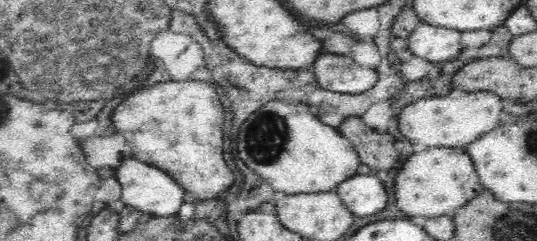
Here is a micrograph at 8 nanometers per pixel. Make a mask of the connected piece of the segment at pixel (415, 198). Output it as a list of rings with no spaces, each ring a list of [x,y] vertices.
[[[428,147],[421,153],[411,154],[411,157],[403,163],[399,169],[399,175],[395,175],[393,181],[393,197],[395,207],[405,217],[441,217],[449,215],[455,209],[463,207],[467,201],[471,201],[484,187],[479,185],[473,162],[463,149],[453,147]]]

